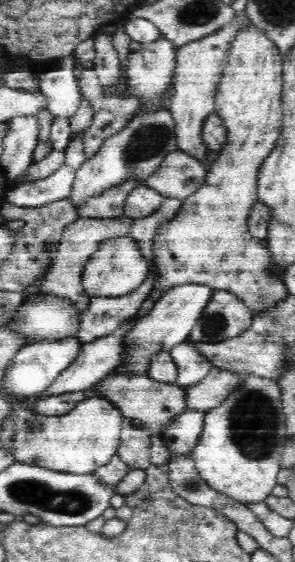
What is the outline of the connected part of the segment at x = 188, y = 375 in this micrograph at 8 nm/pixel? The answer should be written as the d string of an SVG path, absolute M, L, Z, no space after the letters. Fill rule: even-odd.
M191 341L176 345L169 351L178 367L177 384L184 387L200 382L212 370L212 363L201 355Z

